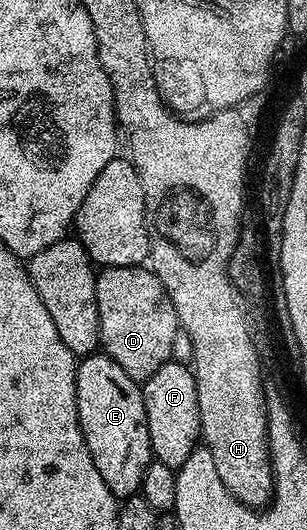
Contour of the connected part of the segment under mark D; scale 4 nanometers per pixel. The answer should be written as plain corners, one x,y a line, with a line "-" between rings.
147,266
103,268
96,275
99,343
102,351
129,378
137,382
149,379
172,359
175,339
181,336
177,310
155,273

